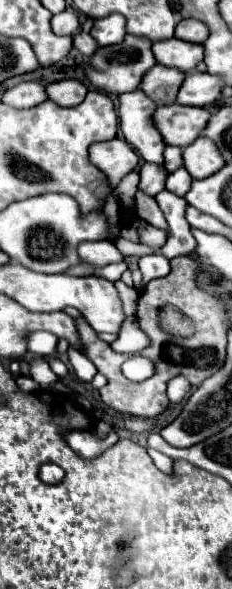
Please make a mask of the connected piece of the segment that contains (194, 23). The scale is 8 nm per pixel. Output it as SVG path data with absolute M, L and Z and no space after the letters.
M181 20L175 28L175 38L183 40L183 42L191 42L191 44L203 44L205 36L207 36L207 28L205 24L201 24L199 20Z

